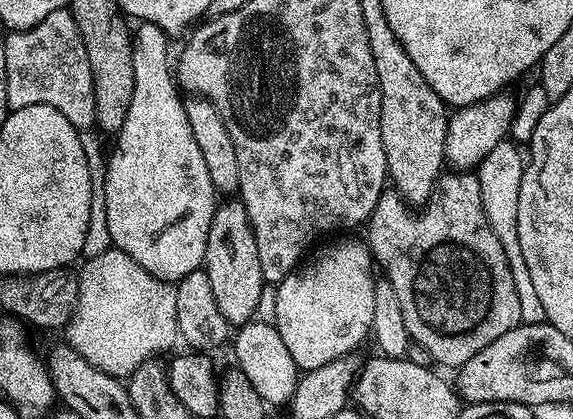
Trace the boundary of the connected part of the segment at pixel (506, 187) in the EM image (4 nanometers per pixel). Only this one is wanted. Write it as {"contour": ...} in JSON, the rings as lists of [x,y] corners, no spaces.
{"contour":[[[505,140],[495,145],[476,168],[479,188],[482,192],[482,208],[486,208],[486,220],[490,220],[490,228],[494,228],[494,236],[502,240],[502,248],[506,252],[506,260],[510,260],[510,272],[514,276],[514,288],[518,292],[520,317],[525,323],[545,321],[540,297],[530,281],[530,271],[526,268],[526,260],[522,260],[522,248],[518,244],[518,196],[524,168],[524,156],[513,141]]]}

